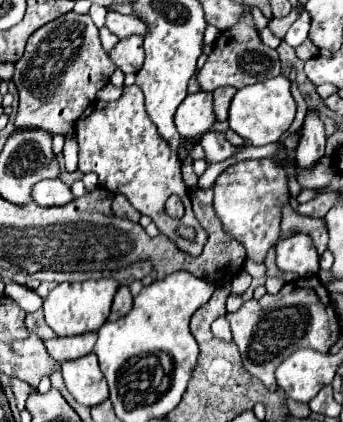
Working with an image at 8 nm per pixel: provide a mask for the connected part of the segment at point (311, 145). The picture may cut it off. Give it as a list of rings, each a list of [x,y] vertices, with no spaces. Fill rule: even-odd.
[[[307,110],[305,122],[301,126],[301,142],[297,146],[295,158],[303,168],[313,166],[325,154],[325,126],[317,110]]]

